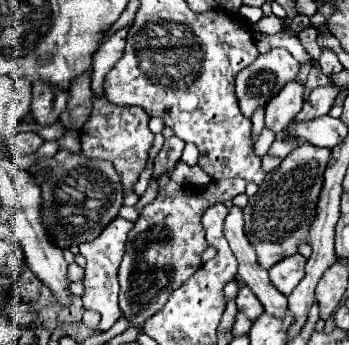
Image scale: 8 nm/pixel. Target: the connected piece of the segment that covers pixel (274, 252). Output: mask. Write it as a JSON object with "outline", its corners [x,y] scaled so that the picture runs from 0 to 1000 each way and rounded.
{"outline":[[[860,414],[819,461],[808,461],[797,490],[779,496],[779,513],[756,519],[756,530],[739,542],[739,559],[711,577],[711,594],[699,600],[699,675],[734,728],[745,774],[774,780],[814,745],[842,739],[860,704],[883,704],[888,652],[905,635],[905,588],[928,536],[928,484],[940,478],[946,443],[951,438],[934,426],[894,426],[894,414]]]}

